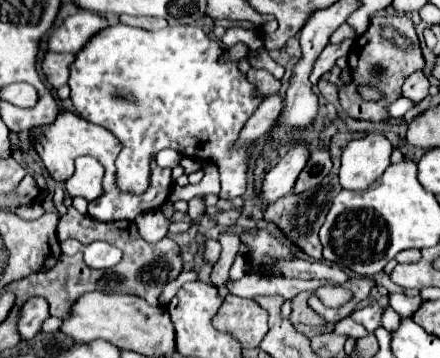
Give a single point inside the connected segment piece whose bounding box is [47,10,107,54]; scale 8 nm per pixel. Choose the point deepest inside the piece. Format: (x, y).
(71, 36)

